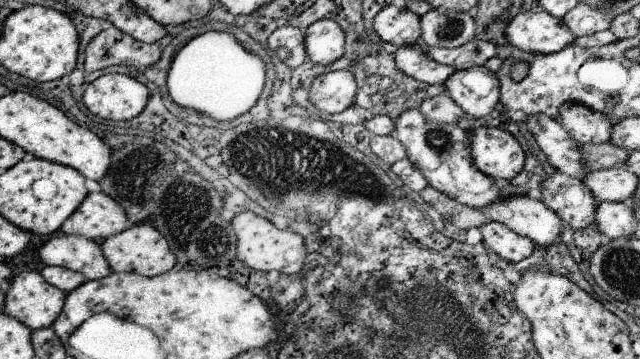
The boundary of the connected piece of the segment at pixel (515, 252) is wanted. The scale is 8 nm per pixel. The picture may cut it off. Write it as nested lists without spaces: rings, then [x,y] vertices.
[[[496,221],[483,224],[479,227],[482,233],[482,242],[490,245],[490,248],[500,256],[513,262],[520,262],[528,258],[534,250],[535,243],[529,238],[516,234],[513,230]]]

